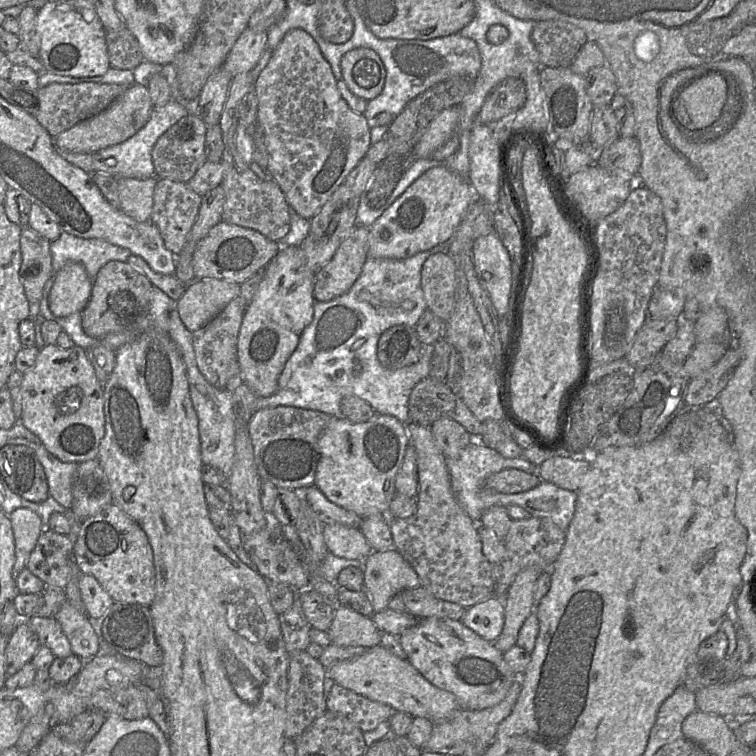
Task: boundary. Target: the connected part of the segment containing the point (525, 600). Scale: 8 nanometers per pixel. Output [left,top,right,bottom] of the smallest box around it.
[493,566,545,653]

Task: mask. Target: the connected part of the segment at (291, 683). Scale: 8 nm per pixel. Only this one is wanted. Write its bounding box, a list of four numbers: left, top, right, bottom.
[286,650,326,740]

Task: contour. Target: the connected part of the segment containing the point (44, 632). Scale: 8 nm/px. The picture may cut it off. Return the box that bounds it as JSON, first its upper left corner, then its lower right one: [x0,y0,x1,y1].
[22,617,72,658]

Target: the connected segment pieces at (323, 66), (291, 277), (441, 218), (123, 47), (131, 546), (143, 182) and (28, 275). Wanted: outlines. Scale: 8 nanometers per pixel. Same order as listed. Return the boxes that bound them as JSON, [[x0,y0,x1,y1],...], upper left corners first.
[[254,30,370,220],[238,246,315,397],[368,166,476,259],[105,27,144,71],[73,504,156,606],[117,178,158,222],[20,226,53,301]]

